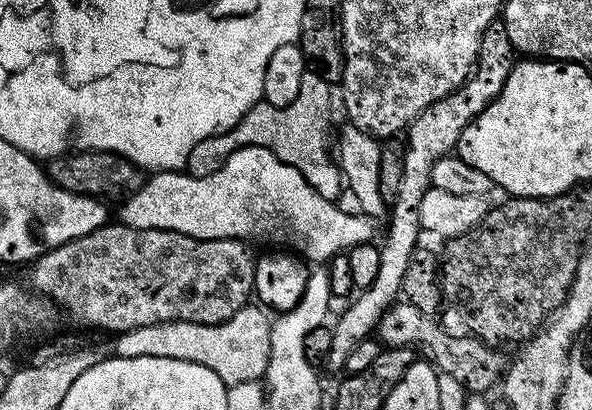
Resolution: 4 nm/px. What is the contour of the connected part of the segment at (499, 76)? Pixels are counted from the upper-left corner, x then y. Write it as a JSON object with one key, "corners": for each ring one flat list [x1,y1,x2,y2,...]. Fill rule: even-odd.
{"corners":[[496,19,486,29,481,39,479,57,475,67,463,86,454,89,445,99,437,99,437,103,429,103,417,119,413,119,405,130,405,172,401,174,401,188,397,191,397,199,390,202,391,226,387,229,387,238,379,245,381,268,377,271,377,279,369,289,362,290,350,302,351,306,339,317,339,322,333,325,331,334,333,343,325,362,325,368,335,373,347,364,349,355,357,343,368,340,378,330,379,321,384,313,392,308,395,300,400,300,405,279,405,267,409,267,409,259,413,251,420,248,419,233,421,234,421,199,425,199,425,191,431,188,433,163,437,159,452,156,459,148,461,131,501,95,501,87,505,87,505,79,509,79,511,69,517,64,517,51,513,43,509,43,509,31,505,31,502,20]]}

